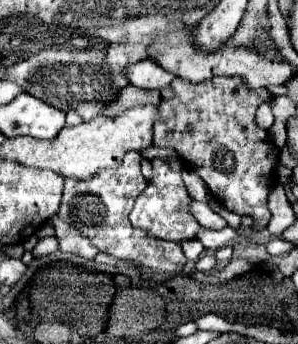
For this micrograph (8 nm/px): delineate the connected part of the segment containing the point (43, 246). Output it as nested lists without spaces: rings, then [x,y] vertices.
[[[43,237],[37,241],[35,249],[33,249],[33,257],[41,257],[41,255],[49,255],[53,251],[57,251],[59,243],[57,243],[57,237]]]

